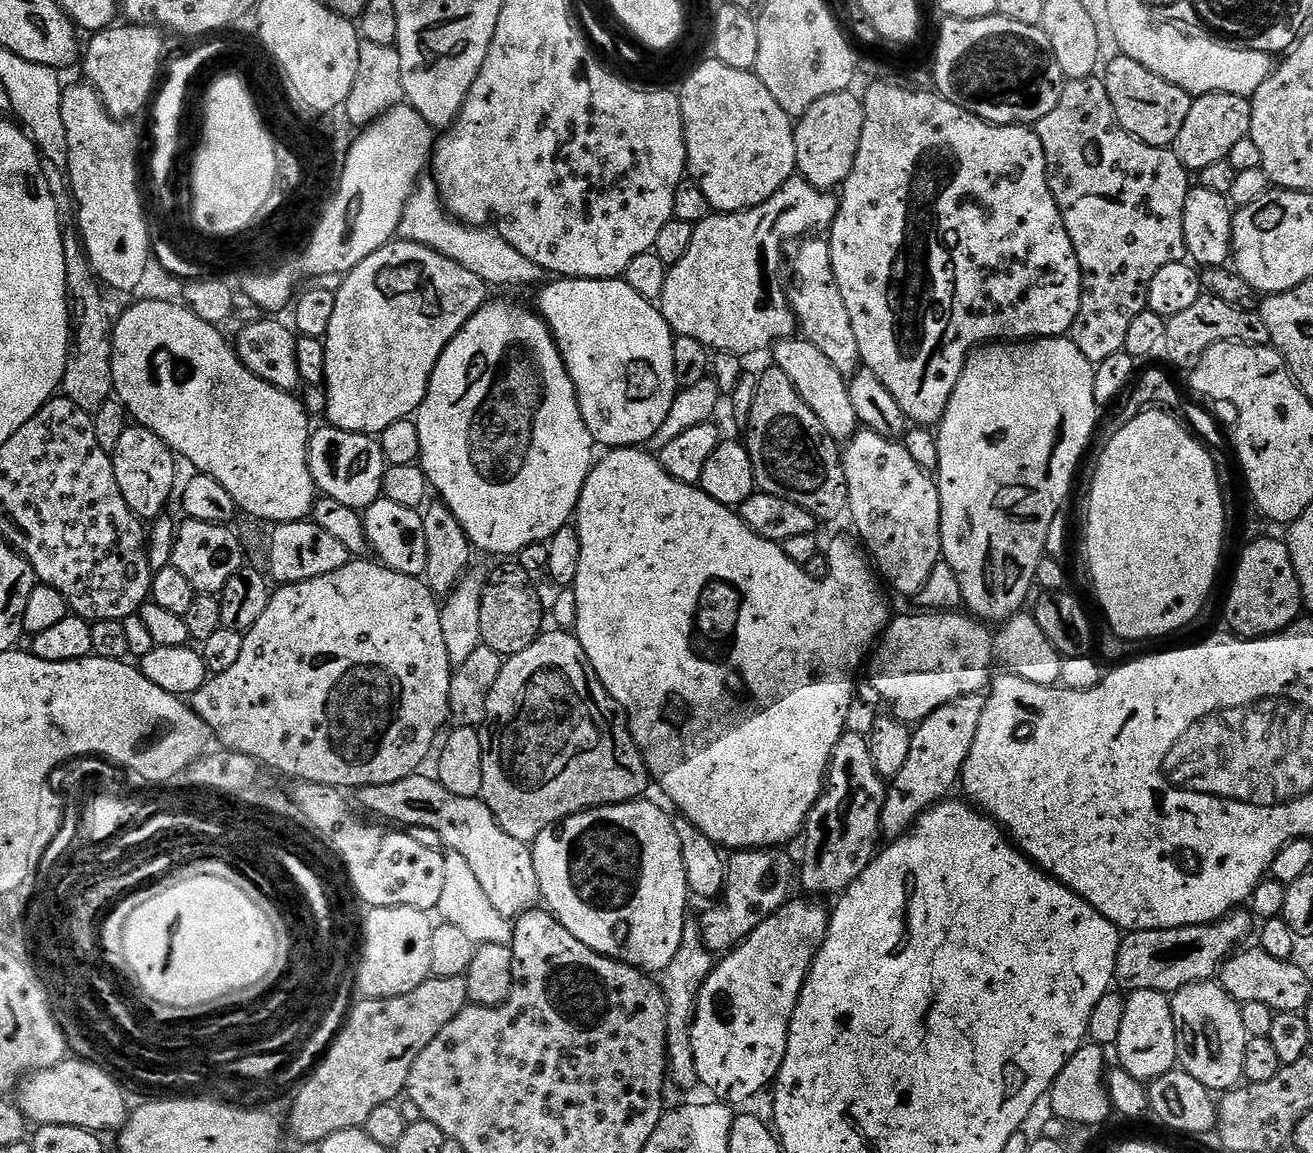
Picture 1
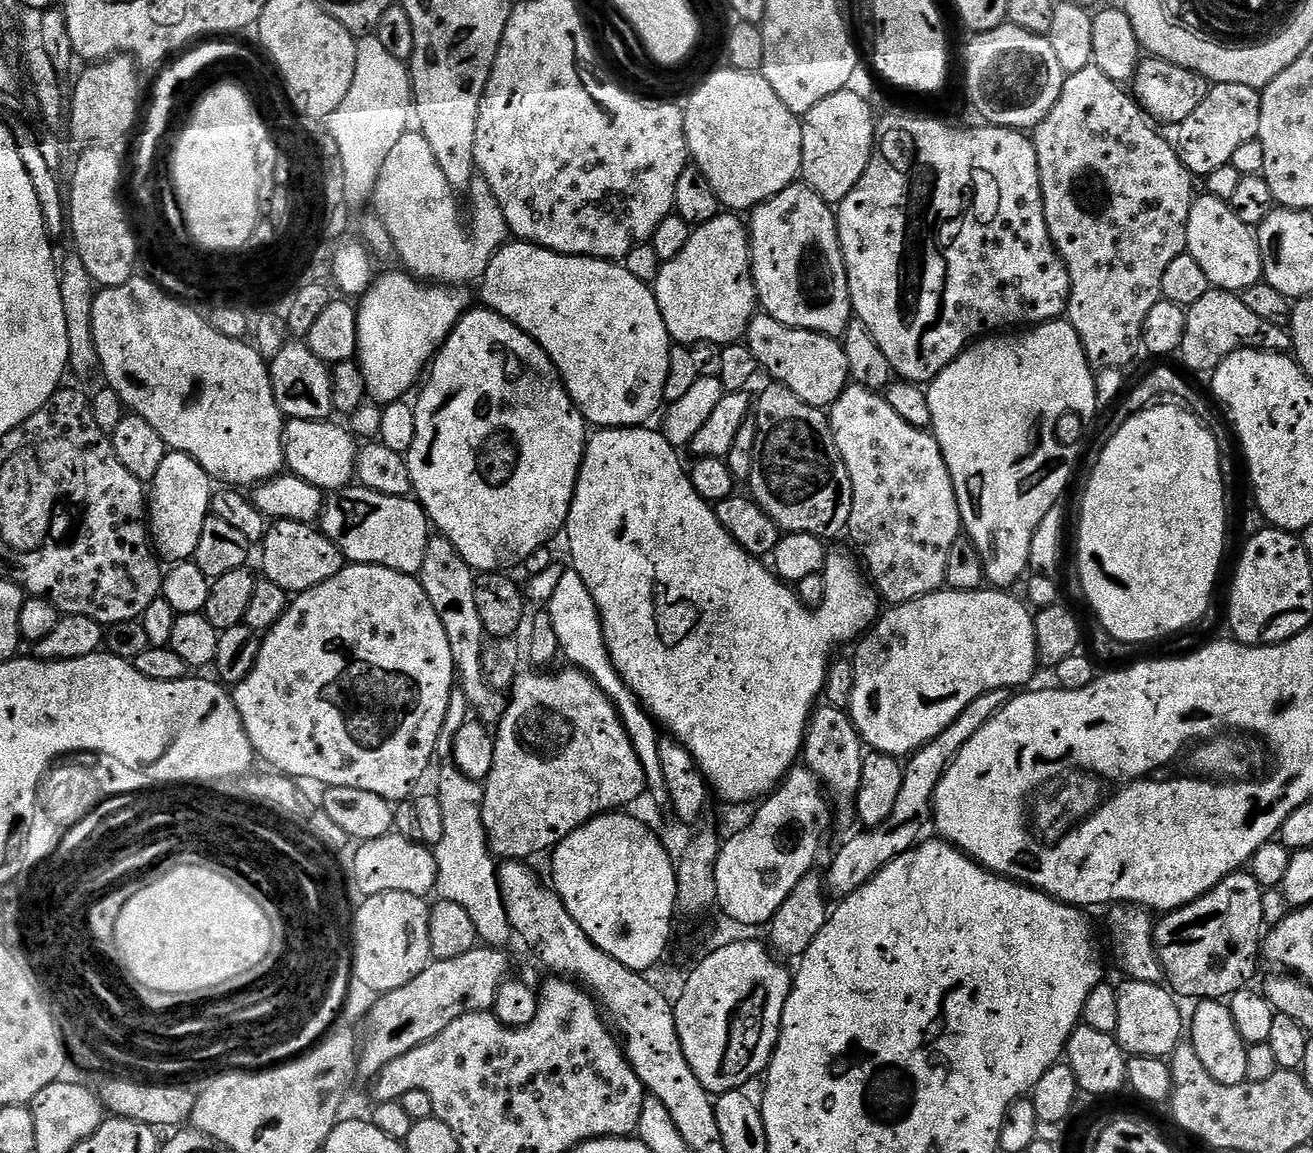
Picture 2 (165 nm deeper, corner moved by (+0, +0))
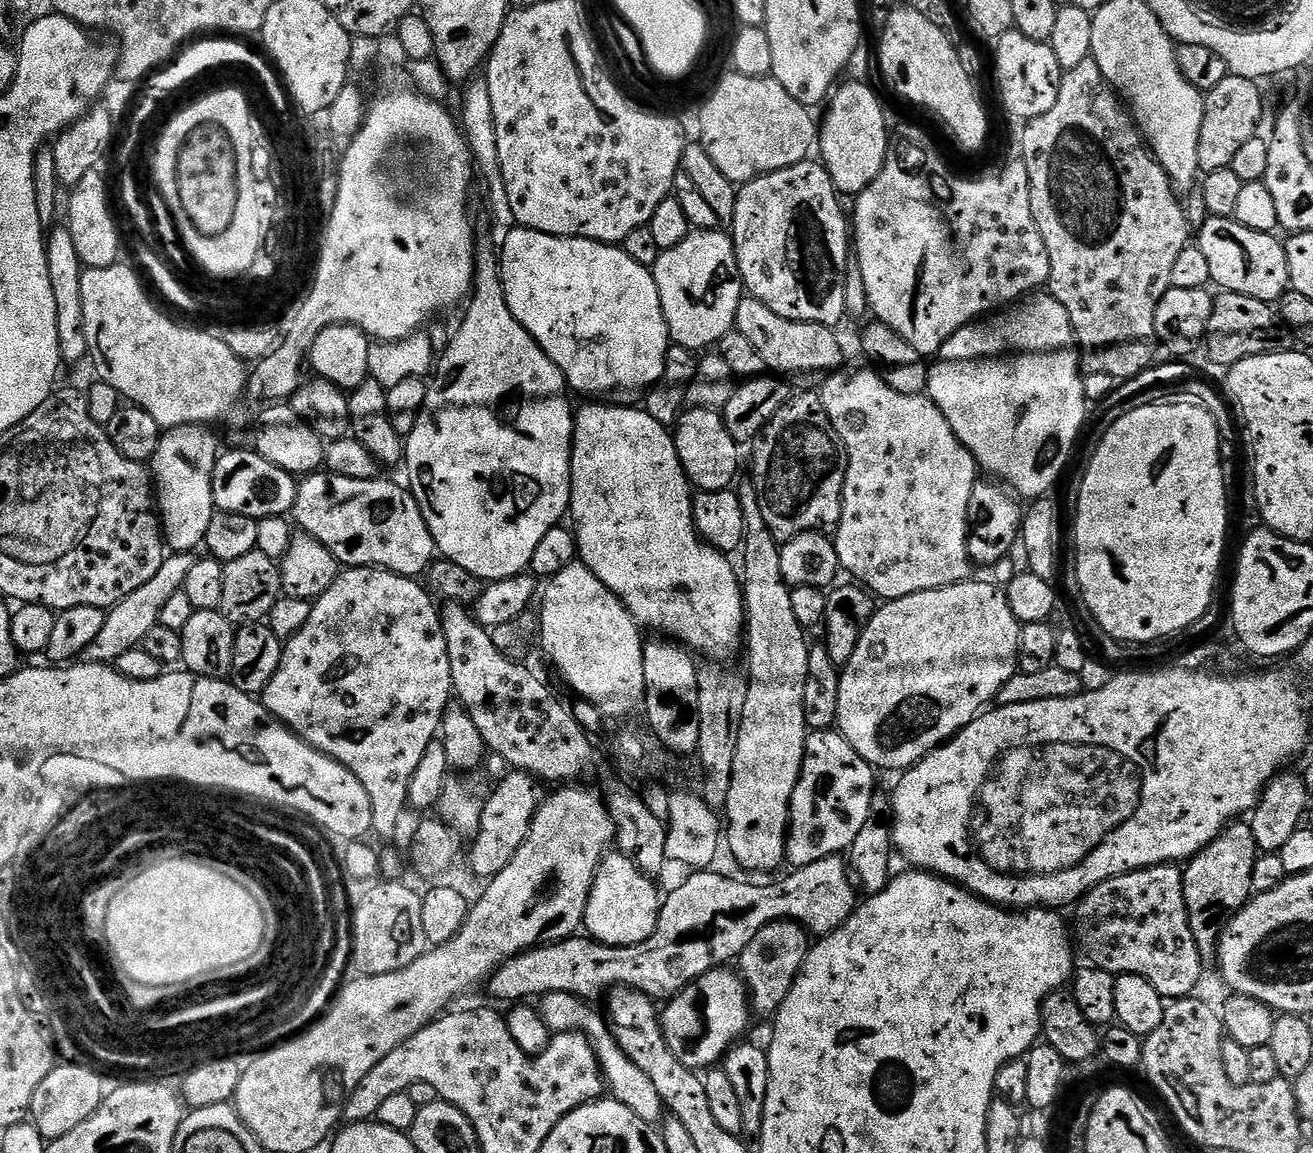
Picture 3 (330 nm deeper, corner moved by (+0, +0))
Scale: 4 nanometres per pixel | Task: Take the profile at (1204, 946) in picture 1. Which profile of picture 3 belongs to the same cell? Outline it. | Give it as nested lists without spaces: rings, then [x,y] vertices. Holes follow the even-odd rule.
[[[1233,822],[1221,830],[1218,838],[1210,842],[1210,846],[1206,846],[1197,856],[1187,861],[1183,869],[1184,897],[1190,930],[1194,934],[1200,957],[1205,962],[1217,959],[1220,935],[1224,933],[1228,921],[1242,911],[1254,895],[1252,879],[1257,855],[1251,823]]]

